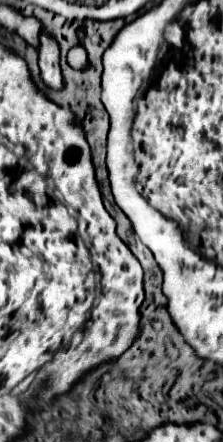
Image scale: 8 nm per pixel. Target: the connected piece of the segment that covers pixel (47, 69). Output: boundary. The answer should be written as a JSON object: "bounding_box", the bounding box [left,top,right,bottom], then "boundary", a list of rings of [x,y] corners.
{"bounding_box":[40,38,62,90],"boundary":[[[48,38],[40,40],[40,76],[44,80],[44,84],[52,90],[62,90],[62,74],[60,74],[60,66],[58,66],[58,44],[50,42]]]}

